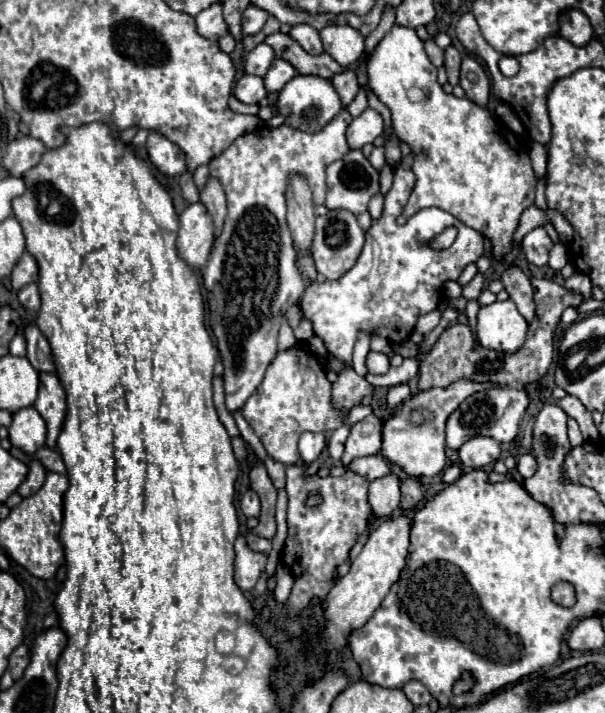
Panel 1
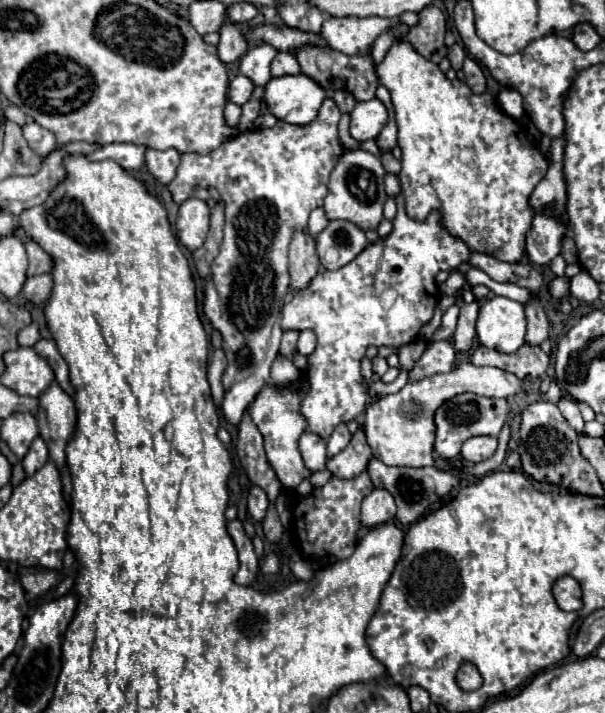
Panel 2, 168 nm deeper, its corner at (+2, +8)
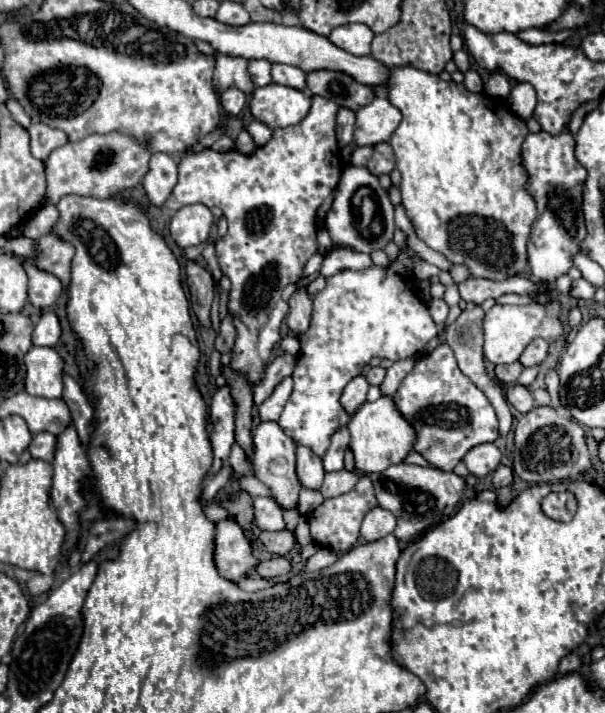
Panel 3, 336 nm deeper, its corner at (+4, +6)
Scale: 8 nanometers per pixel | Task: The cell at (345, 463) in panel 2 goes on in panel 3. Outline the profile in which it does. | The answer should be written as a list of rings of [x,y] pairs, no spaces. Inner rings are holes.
[[[336,470],[336,472],[326,472],[324,478],[324,486],[320,488],[320,492],[324,494],[324,498],[332,498],[332,496],[340,496],[346,494],[348,490],[352,490],[356,486],[356,482],[360,480],[360,472],[358,470]]]

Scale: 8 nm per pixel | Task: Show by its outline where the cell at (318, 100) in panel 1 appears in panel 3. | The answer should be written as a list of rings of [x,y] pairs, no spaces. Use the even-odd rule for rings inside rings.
[[[272,82],[252,92],[250,110],[266,126],[284,128],[298,124],[308,114],[310,104],[312,98],[306,92]]]

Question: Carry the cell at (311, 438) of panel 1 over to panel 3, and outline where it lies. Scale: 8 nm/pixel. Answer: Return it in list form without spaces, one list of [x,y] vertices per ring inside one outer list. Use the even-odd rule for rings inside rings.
[[[298,446],[296,448],[296,474],[302,486],[320,488],[324,482],[322,458],[316,456],[308,446]]]

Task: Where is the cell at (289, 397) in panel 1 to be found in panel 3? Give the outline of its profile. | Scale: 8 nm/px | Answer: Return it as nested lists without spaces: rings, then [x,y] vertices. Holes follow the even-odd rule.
[[[260,422],[254,430],[254,446],[256,454],[252,456],[252,468],[254,474],[272,490],[274,500],[282,508],[292,508],[298,504],[298,492],[300,492],[300,480],[296,476],[296,442],[276,424],[276,422]]]

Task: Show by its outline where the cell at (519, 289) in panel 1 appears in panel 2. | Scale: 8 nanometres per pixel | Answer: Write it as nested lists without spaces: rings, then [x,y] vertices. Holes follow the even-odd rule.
[[[534,298],[530,304],[526,304],[526,320],[528,320],[528,330],[526,330],[526,344],[530,346],[540,346],[548,338],[548,318],[544,314],[542,304]]]

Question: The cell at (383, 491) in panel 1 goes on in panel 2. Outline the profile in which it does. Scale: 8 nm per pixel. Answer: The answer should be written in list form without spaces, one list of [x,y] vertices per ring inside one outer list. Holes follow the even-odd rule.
[[[374,490],[370,496],[362,502],[362,526],[374,528],[378,524],[394,522],[396,518],[396,504],[390,492],[386,490]]]

